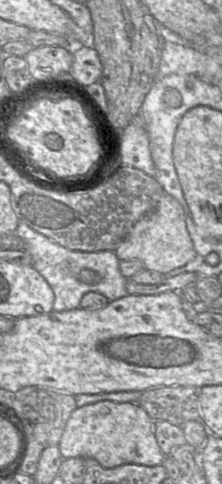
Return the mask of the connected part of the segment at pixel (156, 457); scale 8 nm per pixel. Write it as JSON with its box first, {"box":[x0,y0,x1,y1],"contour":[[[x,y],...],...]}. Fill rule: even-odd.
{"box":[58,401,166,468],"contour":[[[100,401],[88,404],[72,412],[58,447],[63,459],[93,458],[104,468],[123,464],[161,465],[166,456],[157,444],[153,423],[138,403]]]}

